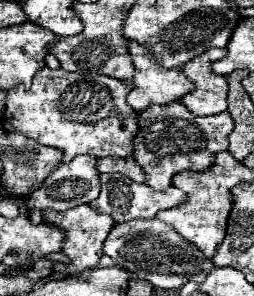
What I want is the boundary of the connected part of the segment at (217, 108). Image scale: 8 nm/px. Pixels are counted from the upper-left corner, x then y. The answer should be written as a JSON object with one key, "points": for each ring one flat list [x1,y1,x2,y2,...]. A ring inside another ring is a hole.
{"points":[[211,48,187,60,179,68,193,82,193,90,181,96,179,102,197,116,209,116,227,110,227,80,225,76,213,74,209,68,209,64,221,56,225,56,223,48]]}

